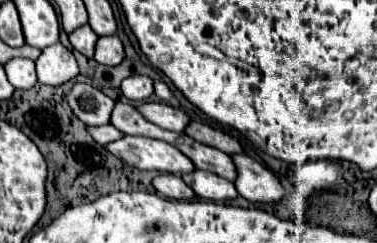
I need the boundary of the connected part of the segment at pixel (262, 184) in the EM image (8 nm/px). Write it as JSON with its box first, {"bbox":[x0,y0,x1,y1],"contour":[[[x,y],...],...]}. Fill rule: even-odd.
{"bbox":[231,154,285,202],"contour":[[[231,154],[231,160],[235,162],[237,178],[233,184],[239,196],[247,198],[249,202],[277,202],[285,196],[281,182],[261,162],[245,154]]]}

